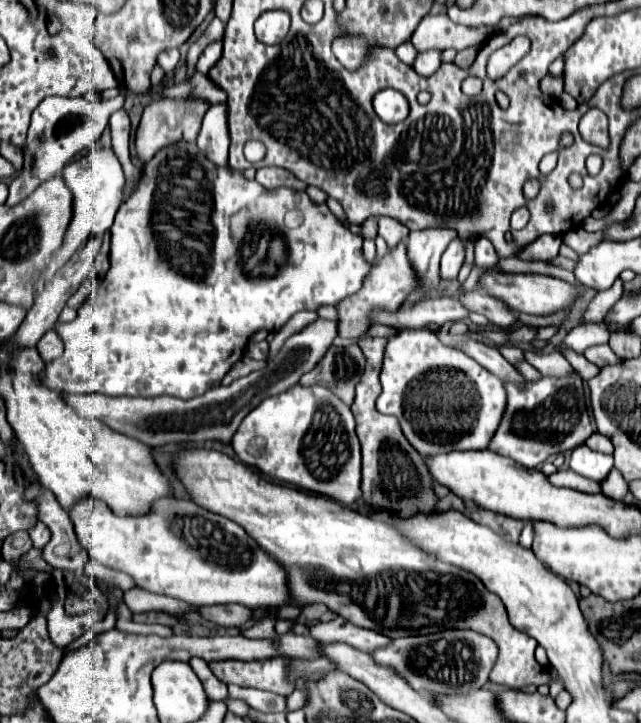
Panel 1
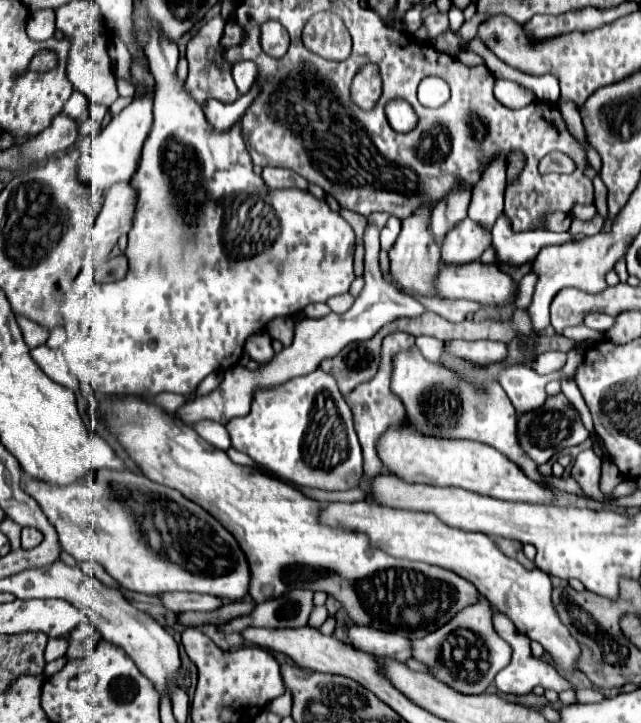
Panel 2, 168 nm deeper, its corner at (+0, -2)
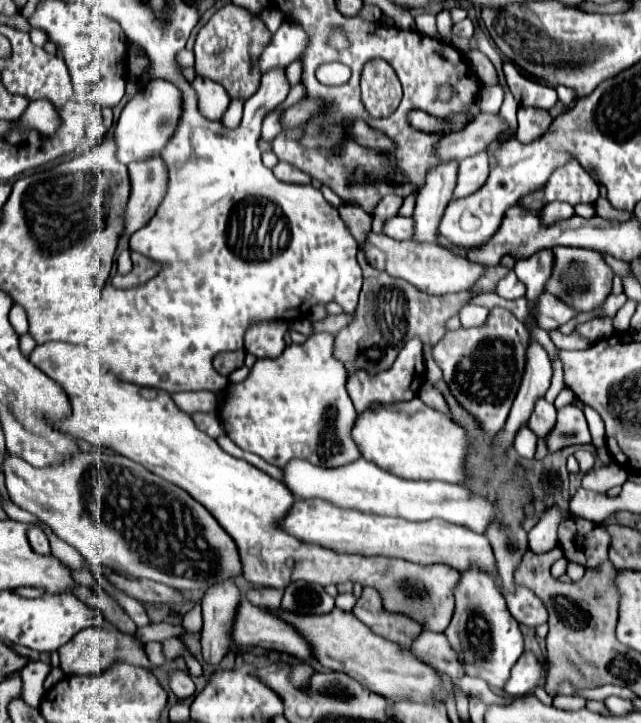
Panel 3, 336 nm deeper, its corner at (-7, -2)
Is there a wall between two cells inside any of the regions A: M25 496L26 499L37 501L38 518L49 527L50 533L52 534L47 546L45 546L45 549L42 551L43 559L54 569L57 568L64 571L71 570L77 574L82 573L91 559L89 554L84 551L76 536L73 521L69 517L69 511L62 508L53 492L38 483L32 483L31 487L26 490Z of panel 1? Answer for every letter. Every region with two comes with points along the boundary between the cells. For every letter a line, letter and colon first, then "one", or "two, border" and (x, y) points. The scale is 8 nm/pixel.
A: one

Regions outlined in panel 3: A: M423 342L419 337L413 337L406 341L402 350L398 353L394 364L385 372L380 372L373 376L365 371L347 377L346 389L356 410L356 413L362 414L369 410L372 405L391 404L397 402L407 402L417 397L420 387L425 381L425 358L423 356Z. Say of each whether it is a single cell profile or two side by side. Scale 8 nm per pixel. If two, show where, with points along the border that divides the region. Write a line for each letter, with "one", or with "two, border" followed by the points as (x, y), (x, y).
A: one

